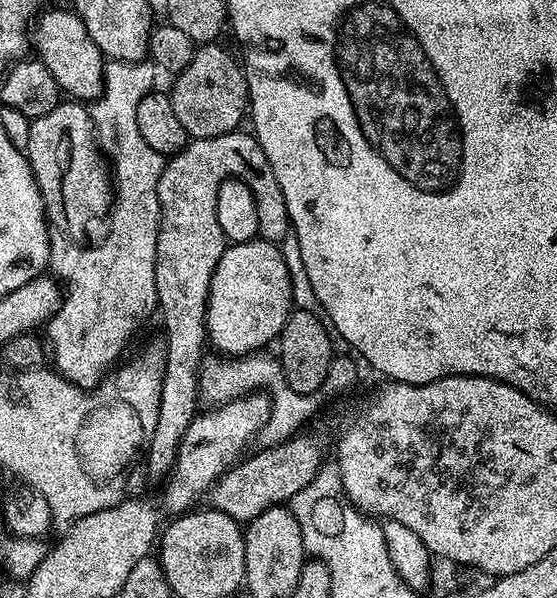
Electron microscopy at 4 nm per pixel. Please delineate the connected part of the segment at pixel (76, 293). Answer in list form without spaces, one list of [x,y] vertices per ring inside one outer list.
[[[111,61],[104,66],[103,94],[90,104],[89,110],[91,126],[95,129],[98,142],[113,172],[113,206],[109,212],[109,222],[106,224],[107,236],[96,247],[87,247],[84,251],[71,243],[55,241],[51,244],[49,271],[65,288],[65,294],[63,304],[45,324],[45,339],[49,344],[50,358],[51,355],[55,358],[54,370],[66,377],[70,383],[76,383],[84,389],[96,386],[108,374],[109,368],[116,362],[114,359],[126,349],[127,342],[134,337],[135,330],[157,311],[157,285],[154,283],[154,258],[157,257],[160,216],[157,185],[165,159],[153,149],[149,149],[149,145],[145,145],[145,140],[141,138],[137,129],[137,105],[141,105],[144,97],[156,86],[155,75],[157,76],[157,68],[150,61]]]

